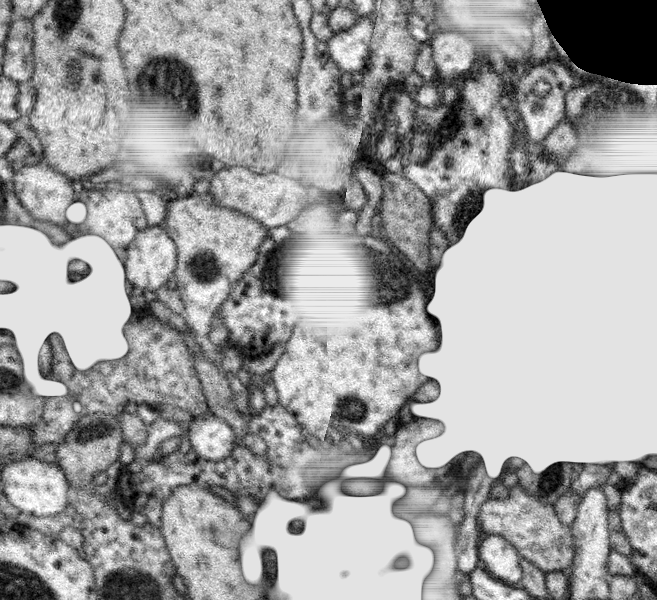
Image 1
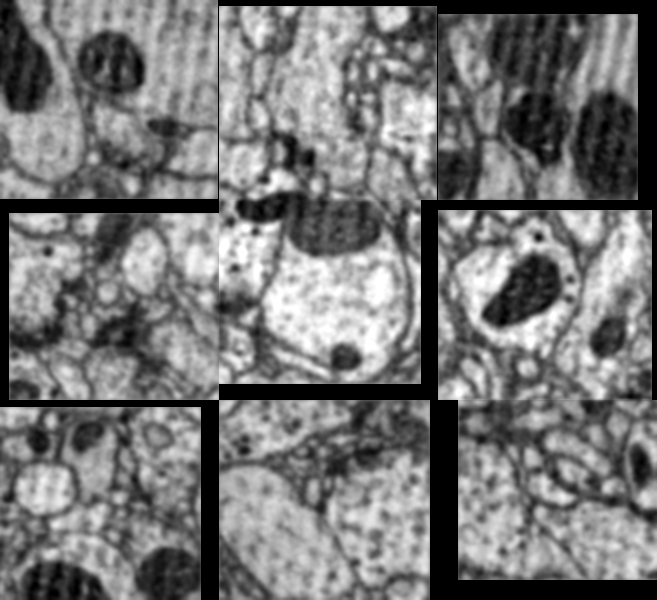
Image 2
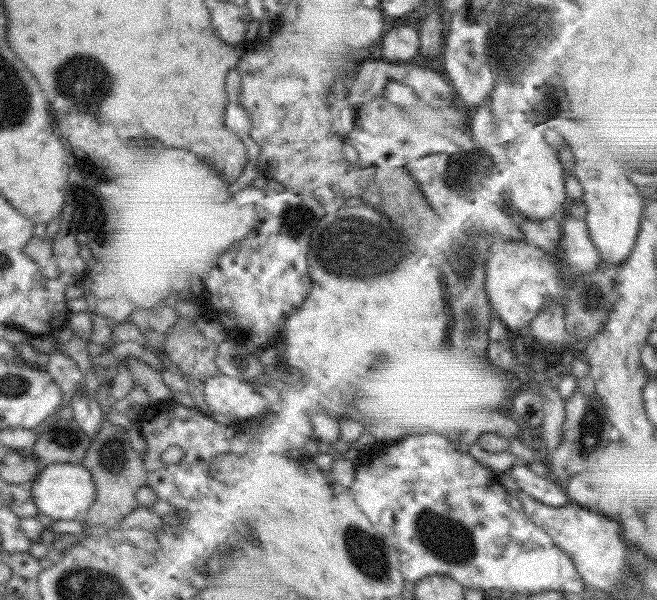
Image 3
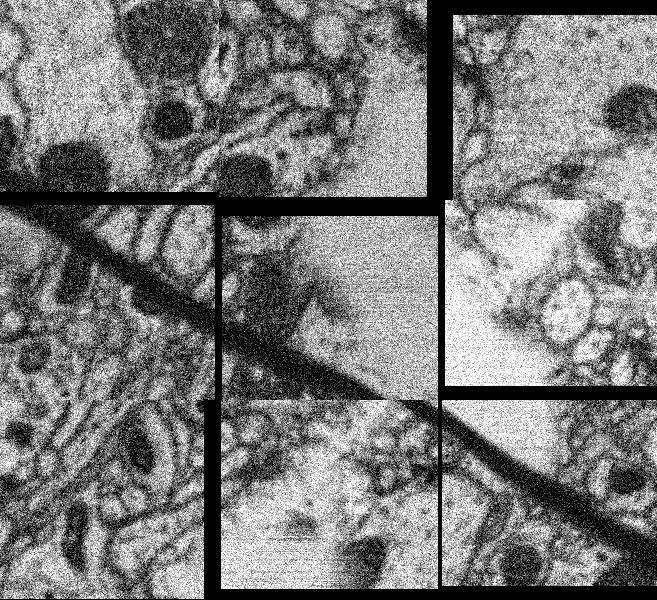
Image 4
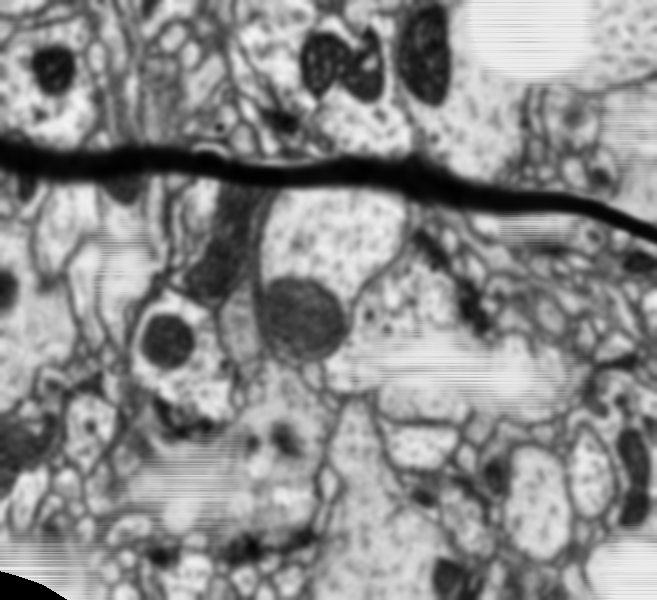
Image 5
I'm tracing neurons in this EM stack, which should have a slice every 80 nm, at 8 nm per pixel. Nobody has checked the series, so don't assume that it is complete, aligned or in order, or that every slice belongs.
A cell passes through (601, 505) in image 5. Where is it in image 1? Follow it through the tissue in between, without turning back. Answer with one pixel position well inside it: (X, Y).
(47, 195)

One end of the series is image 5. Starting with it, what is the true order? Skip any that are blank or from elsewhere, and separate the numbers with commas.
5, 4, 3, 2, 1

